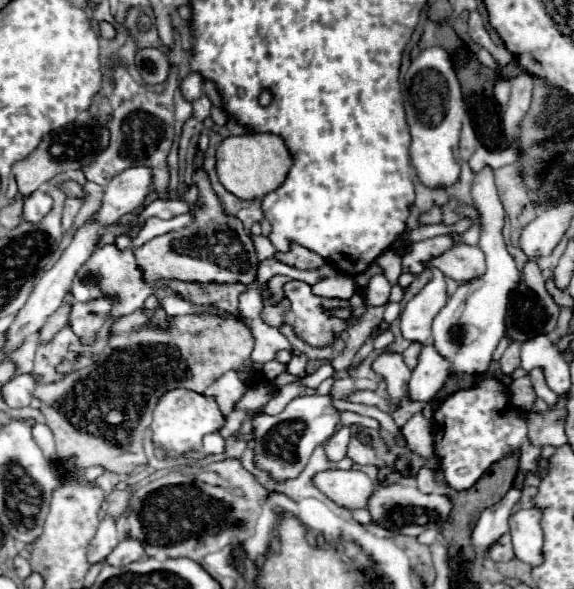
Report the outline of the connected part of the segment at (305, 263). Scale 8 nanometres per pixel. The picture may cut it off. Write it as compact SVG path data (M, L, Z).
M296 246L286 254L276 252L274 258L278 262L284 262L284 264L288 264L292 268L298 268L298 270L312 270L312 268L320 268L322 264L326 264L326 260L322 260L322 256L314 256L314 252L310 252L302 246Z

